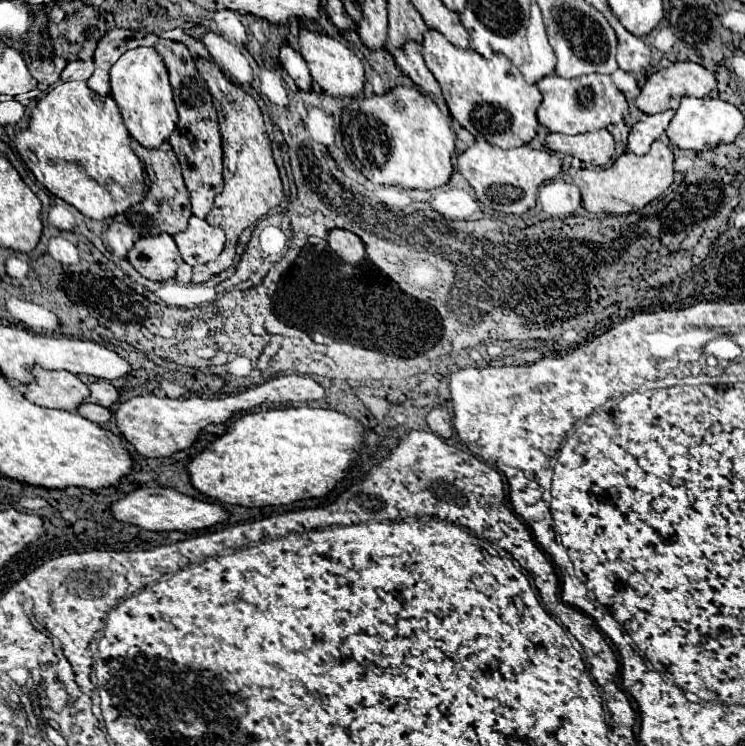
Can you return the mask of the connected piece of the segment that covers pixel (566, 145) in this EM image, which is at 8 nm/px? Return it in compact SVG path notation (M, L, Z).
M606 129L574 135L574 137L562 133L548 133L544 147L550 151L578 157L586 165L600 167L600 165L608 165L612 159L614 137Z

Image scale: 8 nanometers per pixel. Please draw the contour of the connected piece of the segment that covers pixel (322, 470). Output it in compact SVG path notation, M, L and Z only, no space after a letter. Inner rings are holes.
M288 407L270 409L260 413L246 413L238 417L224 435L216 437L188 459L188 475L192 485L206 497L218 503L242 505L242 507L266 507L266 505L288 505L292 501L324 497L346 473L356 459L356 449L362 445L362 425L332 409L312 407Z

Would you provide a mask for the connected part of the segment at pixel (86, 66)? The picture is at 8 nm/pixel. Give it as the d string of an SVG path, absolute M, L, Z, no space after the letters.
M70 61L66 69L62 71L62 81L76 81L82 79L86 81L94 73L94 63L92 61Z

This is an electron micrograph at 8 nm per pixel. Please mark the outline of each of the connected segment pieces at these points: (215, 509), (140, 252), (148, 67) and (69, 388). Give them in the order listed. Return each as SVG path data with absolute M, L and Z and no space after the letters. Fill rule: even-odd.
M140 487L124 495L116 503L112 503L110 513L122 523L132 523L146 531L198 531L228 519L228 513L220 505L198 501L174 489L164 489L164 487Z
M164 233L158 237L142 237L128 253L128 261L152 281L168 281L174 279L182 257L174 237Z
M138 47L126 51L110 69L112 99L116 101L122 121L130 135L144 147L156 149L160 143L168 141L176 129L176 105L172 101L172 87L168 81L168 71L160 55L150 47Z
M42 367L32 369L34 381L26 385L24 397L46 409L76 411L76 407L88 397L86 383L78 375L68 371L50 371Z

